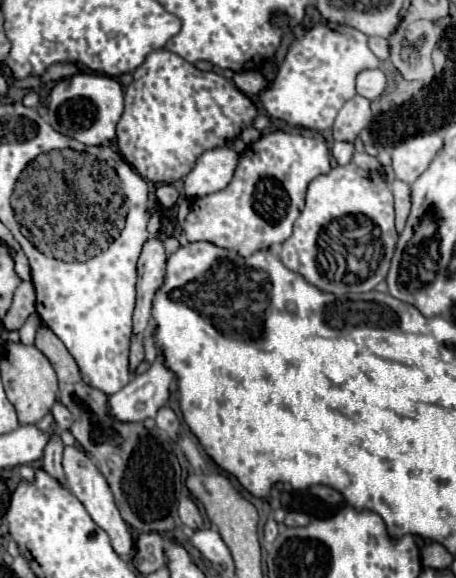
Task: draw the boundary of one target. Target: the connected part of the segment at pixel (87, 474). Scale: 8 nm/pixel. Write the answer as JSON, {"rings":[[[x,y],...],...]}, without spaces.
{"rings":[[[66,446],[66,448],[64,448],[62,466],[64,466],[64,474],[66,474],[68,486],[72,488],[72,492],[76,494],[76,498],[86,506],[88,514],[92,516],[92,520],[94,520],[102,530],[106,530],[106,534],[108,534],[110,540],[112,540],[114,550],[116,550],[120,556],[130,558],[130,556],[132,556],[132,548],[134,548],[130,530],[128,530],[126,522],[122,520],[116,504],[114,504],[114,496],[112,496],[112,492],[110,492],[110,486],[108,486],[106,478],[100,474],[100,470],[98,470],[96,464],[92,462],[92,458],[90,458],[80,446]]]}

